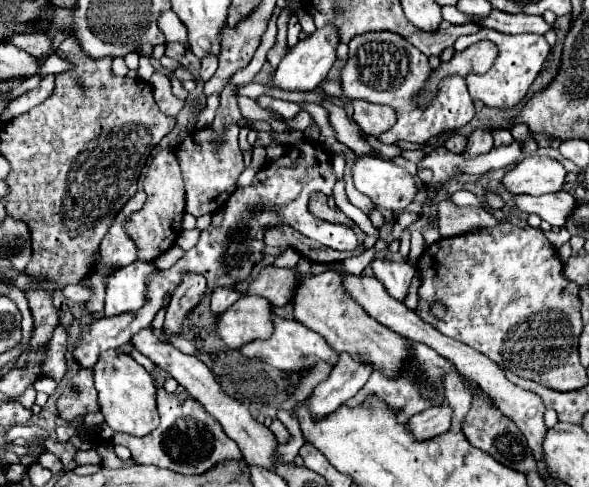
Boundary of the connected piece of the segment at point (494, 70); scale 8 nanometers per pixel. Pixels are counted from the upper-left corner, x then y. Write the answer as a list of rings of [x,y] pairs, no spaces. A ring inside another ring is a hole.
[[[481,27],[479,33],[475,35],[467,35],[467,37],[459,37],[455,41],[455,51],[465,51],[469,45],[477,43],[477,41],[493,41],[499,49],[499,55],[493,63],[493,67],[483,73],[483,75],[475,75],[475,73],[469,73],[465,77],[467,81],[467,87],[469,87],[469,93],[475,101],[483,101],[487,107],[495,107],[495,109],[513,109],[515,105],[519,105],[531,83],[535,81],[535,77],[539,75],[541,71],[541,65],[545,61],[545,57],[549,55],[549,43],[545,41],[545,37],[541,35],[503,35],[503,33],[497,33],[497,31],[491,31],[487,27]]]

